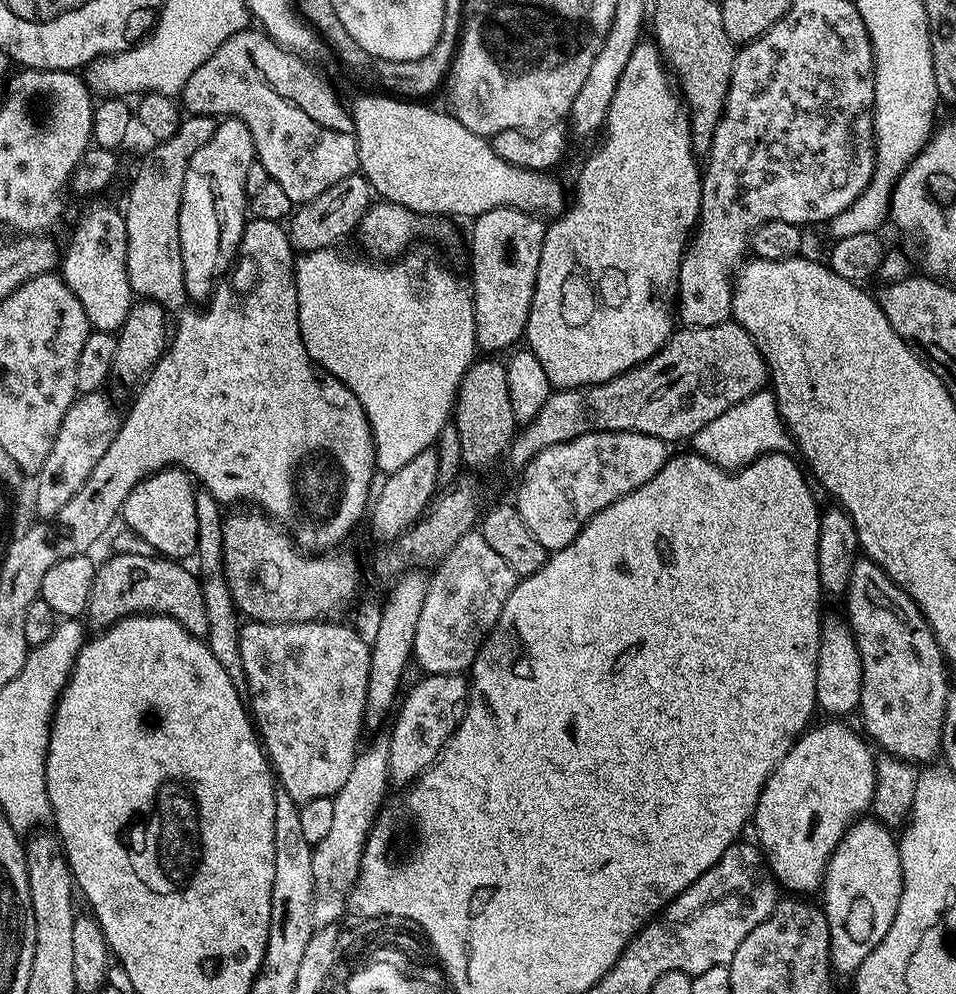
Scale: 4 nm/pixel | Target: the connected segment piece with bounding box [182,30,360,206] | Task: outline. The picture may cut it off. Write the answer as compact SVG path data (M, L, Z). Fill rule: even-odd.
M262 30L252 31L234 34L190 74L182 93L182 104L194 116L235 118L243 122L252 135L256 160L266 166L268 178L282 186L293 205L299 206L310 202L310 198L318 198L322 190L330 190L334 182L357 175L360 159L352 113L336 97L335 90L322 77L316 76L305 57L287 52Z

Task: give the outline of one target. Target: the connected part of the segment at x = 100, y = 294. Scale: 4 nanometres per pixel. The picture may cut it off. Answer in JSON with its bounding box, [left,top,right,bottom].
[62,208,134,332]

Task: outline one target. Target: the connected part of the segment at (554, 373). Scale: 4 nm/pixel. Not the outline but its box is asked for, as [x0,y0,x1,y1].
[524,42,702,389]

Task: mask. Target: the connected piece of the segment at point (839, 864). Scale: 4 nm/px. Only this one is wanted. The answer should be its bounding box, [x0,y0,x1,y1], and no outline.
[822,818,902,974]

